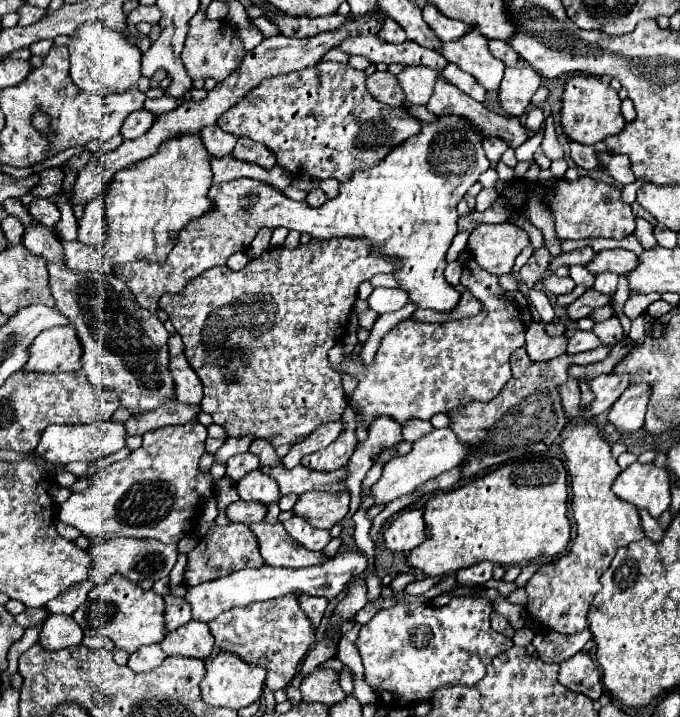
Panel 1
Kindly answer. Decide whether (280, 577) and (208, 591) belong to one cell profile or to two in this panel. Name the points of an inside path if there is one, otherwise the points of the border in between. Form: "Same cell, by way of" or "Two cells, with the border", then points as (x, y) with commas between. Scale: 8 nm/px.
Same cell, by way of (277, 578)

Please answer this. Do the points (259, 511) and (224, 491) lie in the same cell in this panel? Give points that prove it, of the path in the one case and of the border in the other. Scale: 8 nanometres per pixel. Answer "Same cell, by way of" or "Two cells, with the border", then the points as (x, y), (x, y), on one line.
Two cells, with the border (230, 523), (229, 517), (227, 516), (227, 508), (231, 504), (238, 502), (240, 499)

